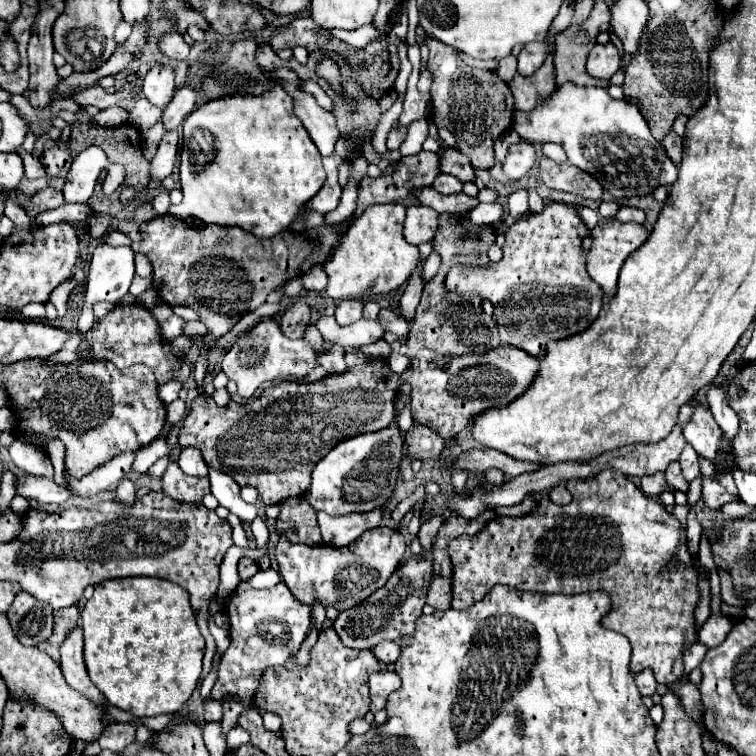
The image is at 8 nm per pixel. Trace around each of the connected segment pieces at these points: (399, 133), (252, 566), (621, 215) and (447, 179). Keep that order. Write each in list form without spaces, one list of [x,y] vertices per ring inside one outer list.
[[[398,125],[398,127],[392,127],[392,131],[388,133],[388,141],[386,141],[386,147],[392,151],[392,149],[398,149],[402,145],[402,141],[406,139],[406,127]]]
[[[240,559],[238,561],[238,573],[240,573],[240,579],[242,581],[250,579],[256,571],[258,571],[258,567],[256,567],[256,563],[252,559]]]
[[[622,207],[616,217],[620,221],[638,221],[638,223],[644,223],[644,219],[646,219],[644,211],[638,209],[638,207]]]
[[[446,173],[438,175],[432,187],[434,187],[438,193],[444,193],[444,195],[450,195],[450,193],[460,193],[460,191],[462,191],[462,183],[460,183],[456,177],[446,175]]]

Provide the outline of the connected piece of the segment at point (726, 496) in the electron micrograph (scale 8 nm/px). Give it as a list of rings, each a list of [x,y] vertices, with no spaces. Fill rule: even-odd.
[[[704,477],[704,489],[702,489],[702,495],[704,495],[704,501],[710,509],[720,509],[722,505],[726,503],[732,503],[736,501],[738,497],[736,495],[730,495],[722,485],[718,485],[716,481]]]

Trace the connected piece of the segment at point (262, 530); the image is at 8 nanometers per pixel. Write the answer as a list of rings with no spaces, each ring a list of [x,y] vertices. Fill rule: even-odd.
[[[256,517],[256,519],[252,521],[250,529],[252,529],[254,541],[256,541],[256,549],[264,549],[264,547],[266,547],[266,543],[268,543],[268,527],[266,527],[264,519]]]

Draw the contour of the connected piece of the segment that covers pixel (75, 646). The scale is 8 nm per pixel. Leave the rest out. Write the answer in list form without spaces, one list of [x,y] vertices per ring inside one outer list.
[[[80,623],[66,635],[64,645],[60,645],[60,661],[58,663],[60,663],[60,669],[64,673],[66,683],[70,687],[80,691],[82,695],[92,699],[94,703],[106,705],[104,695],[88,679],[86,667],[84,667],[84,659],[82,659],[82,627],[80,627]]]

